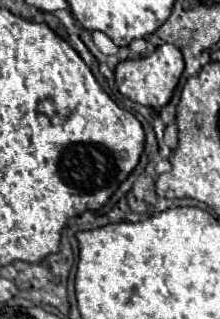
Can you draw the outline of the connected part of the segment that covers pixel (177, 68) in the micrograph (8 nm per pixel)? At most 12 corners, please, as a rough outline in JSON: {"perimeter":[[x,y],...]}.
{"perimeter":[[163,43],[121,61],[117,89],[161,109],[183,69],[181,51]]}

